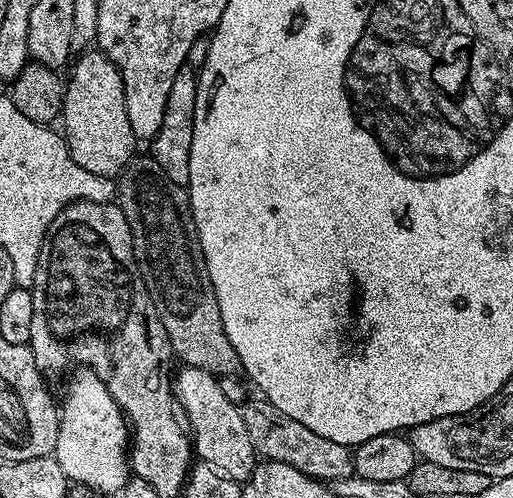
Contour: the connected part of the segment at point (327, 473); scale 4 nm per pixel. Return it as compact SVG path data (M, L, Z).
M249 398L248 402L243 404L242 410L246 421L246 433L250 433L250 441L257 456L273 463L294 465L294 469L321 481L349 479L355 472L353 448L338 445L338 441L329 441L327 437L313 433L311 429L306 429L306 425L294 421L294 417L286 417L282 409L278 409L267 399Z

